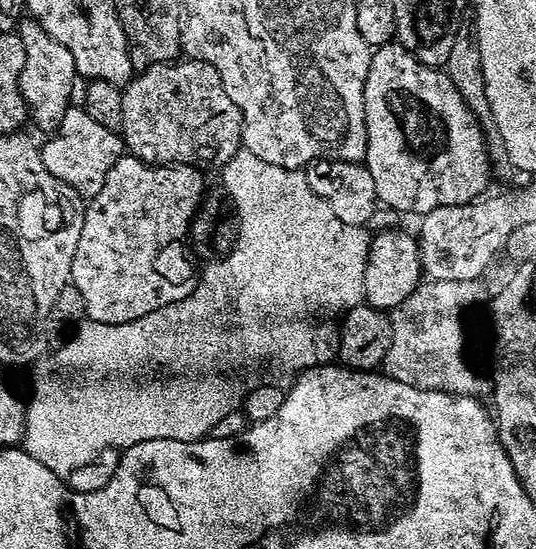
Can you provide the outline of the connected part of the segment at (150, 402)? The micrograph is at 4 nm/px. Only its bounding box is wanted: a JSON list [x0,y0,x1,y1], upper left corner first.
[22,149,372,477]

